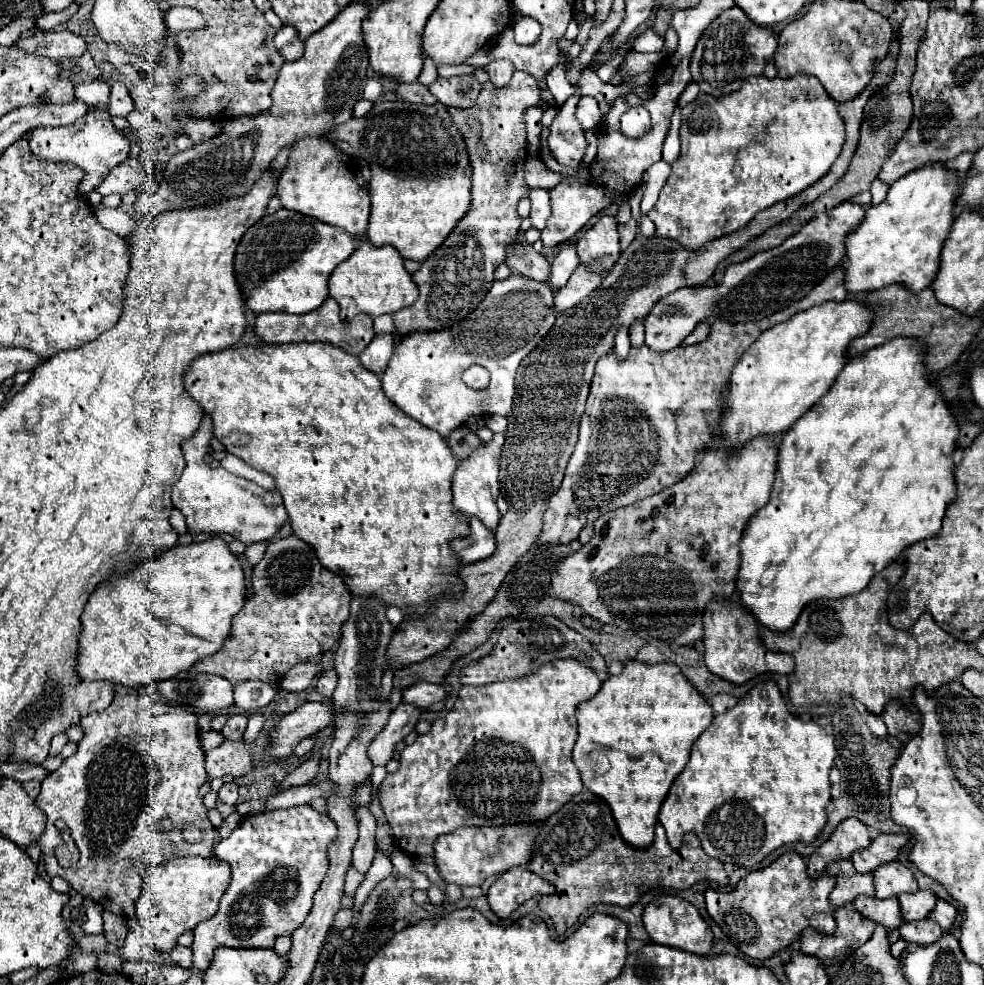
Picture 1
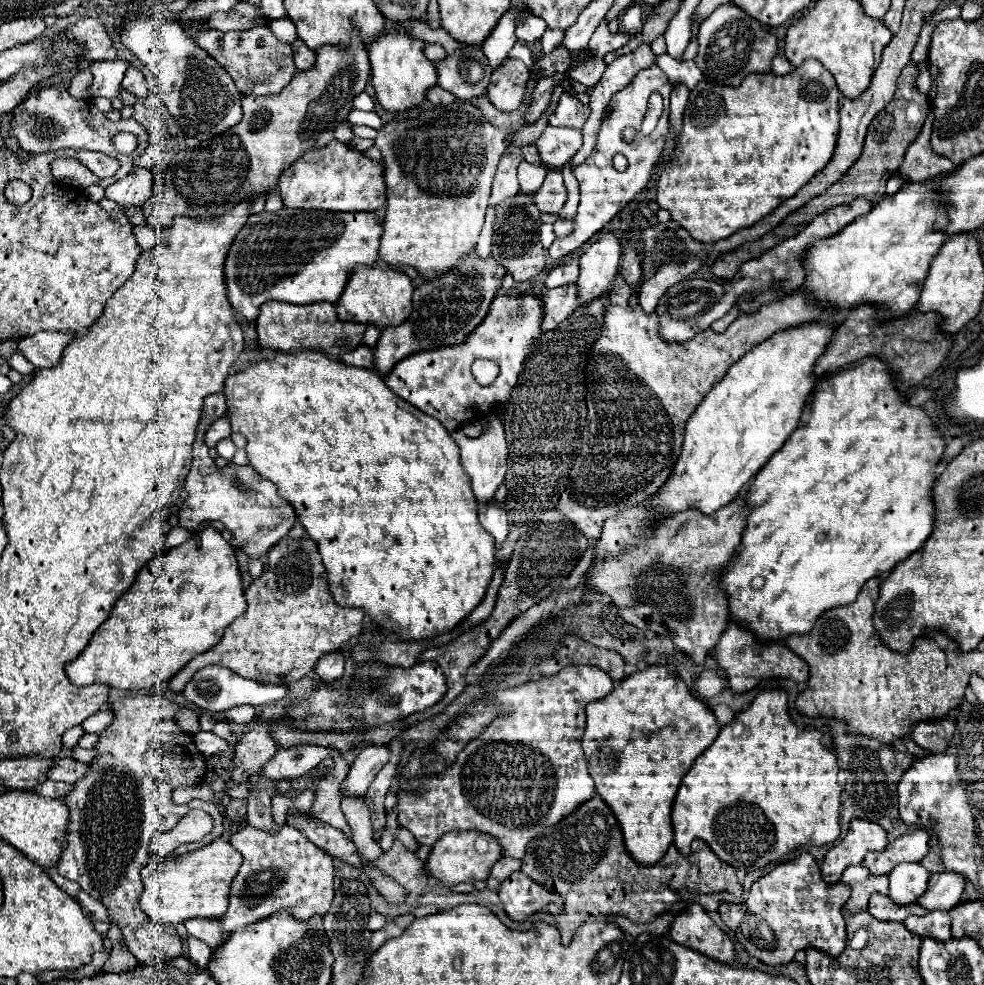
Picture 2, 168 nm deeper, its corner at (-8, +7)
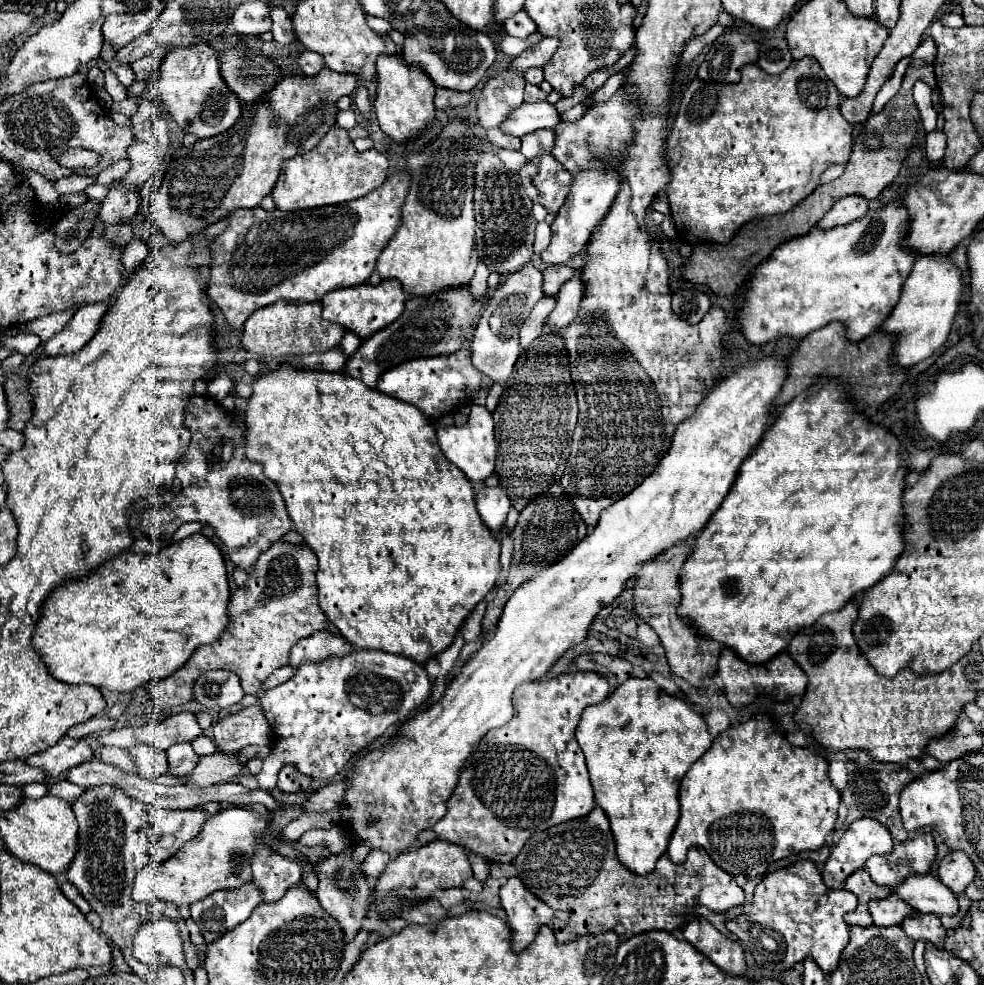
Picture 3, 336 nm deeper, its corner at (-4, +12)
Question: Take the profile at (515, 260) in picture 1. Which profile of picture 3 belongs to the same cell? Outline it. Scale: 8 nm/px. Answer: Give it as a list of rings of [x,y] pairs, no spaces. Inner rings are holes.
[[[484,152],[480,154],[476,164],[478,164],[474,194],[474,208],[478,220],[476,250],[490,272],[510,276],[510,272],[516,272],[518,268],[526,266],[534,256],[532,244],[536,218],[532,214],[532,200],[526,196],[520,176],[516,172],[510,172],[496,154]]]

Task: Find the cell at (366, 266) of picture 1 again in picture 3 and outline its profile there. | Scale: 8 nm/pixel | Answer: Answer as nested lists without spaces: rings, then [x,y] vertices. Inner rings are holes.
[[[382,280],[378,286],[362,284],[362,286],[342,288],[338,292],[326,294],[322,298],[322,308],[324,308],[322,318],[342,324],[346,330],[356,332],[364,340],[374,332],[378,332],[380,328],[392,324],[404,312],[404,302],[406,302],[406,294],[398,284],[398,280]]]

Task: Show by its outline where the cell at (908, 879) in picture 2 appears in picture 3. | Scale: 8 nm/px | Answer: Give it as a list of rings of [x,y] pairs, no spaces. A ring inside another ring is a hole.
[[[910,874],[906,880],[892,888],[892,894],[898,894],[906,904],[922,914],[932,912],[938,916],[954,916],[958,912],[958,898],[934,874]]]

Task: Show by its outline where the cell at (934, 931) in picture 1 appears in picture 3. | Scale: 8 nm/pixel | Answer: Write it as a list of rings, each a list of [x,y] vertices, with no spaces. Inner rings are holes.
[[[918,914],[910,916],[902,922],[902,930],[906,932],[908,938],[912,940],[926,940],[932,942],[934,946],[942,948],[944,938],[946,938],[946,928],[942,926],[940,918],[934,914]]]

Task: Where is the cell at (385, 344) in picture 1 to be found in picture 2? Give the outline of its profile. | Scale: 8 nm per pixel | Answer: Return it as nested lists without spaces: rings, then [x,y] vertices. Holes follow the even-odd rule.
[[[358,345],[354,351],[350,351],[350,353],[340,357],[342,363],[354,365],[354,367],[362,367],[362,369],[370,369],[372,367],[372,359],[374,359],[374,349],[372,347],[364,347],[364,345]]]

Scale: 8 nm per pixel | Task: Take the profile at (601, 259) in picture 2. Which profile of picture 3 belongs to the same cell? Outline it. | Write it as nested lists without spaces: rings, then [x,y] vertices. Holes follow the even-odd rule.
[[[576,270],[576,274],[566,284],[562,284],[562,288],[558,292],[556,308],[550,312],[550,316],[546,320],[548,330],[552,330],[552,332],[562,330],[574,322],[584,292],[586,292],[586,282],[582,280],[582,272]]]

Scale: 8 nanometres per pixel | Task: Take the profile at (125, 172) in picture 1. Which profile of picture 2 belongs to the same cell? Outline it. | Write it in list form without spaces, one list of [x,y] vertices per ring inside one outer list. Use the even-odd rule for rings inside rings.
[[[132,169],[124,179],[106,187],[106,199],[122,207],[142,207],[150,197],[152,173],[150,169]]]

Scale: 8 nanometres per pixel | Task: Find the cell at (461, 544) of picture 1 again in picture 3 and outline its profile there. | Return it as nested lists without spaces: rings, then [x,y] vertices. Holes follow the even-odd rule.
[[[482,488],[476,492],[476,506],[482,522],[492,530],[498,532],[508,516],[510,498],[502,488]]]

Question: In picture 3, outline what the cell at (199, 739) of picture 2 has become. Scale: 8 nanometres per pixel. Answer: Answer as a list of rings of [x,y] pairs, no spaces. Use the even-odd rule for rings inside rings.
[[[198,736],[192,740],[192,748],[198,756],[206,756],[206,754],[214,754],[216,752],[216,744],[208,738],[208,736]]]

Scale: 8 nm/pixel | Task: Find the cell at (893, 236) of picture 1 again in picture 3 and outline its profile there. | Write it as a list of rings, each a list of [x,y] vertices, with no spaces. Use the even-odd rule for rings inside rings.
[[[890,202],[884,208],[870,210],[864,218],[850,224],[834,226],[832,230],[812,228],[808,234],[780,244],[772,256],[752,272],[754,278],[744,300],[742,332],[752,344],[766,344],[778,336],[804,338],[810,332],[840,320],[846,324],[850,340],[862,340],[870,336],[892,314],[900,300],[902,286],[918,258],[916,250],[904,246],[908,226],[908,208],[902,202]]]

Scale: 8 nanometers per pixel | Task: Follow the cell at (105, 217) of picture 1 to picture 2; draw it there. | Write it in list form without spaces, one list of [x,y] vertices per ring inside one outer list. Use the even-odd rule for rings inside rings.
[[[142,225],[142,227],[134,227],[134,235],[136,235],[136,241],[140,245],[142,251],[148,251],[154,247],[156,243],[156,233],[152,229],[152,225]]]

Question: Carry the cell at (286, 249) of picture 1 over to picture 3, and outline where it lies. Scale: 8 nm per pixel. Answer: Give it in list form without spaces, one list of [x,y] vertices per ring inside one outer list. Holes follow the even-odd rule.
[[[398,172],[392,174],[378,190],[370,192],[368,196],[344,204],[322,206],[312,210],[296,210],[296,212],[282,212],[278,208],[264,210],[260,206],[234,210],[230,214],[230,226],[212,244],[212,262],[210,262],[212,272],[206,294],[224,312],[232,330],[240,332],[244,322],[254,310],[274,304],[276,300],[316,302],[322,300],[322,296],[332,290],[364,284],[374,272],[378,254],[398,228],[400,206],[406,198],[408,186],[410,176],[406,172]]]

